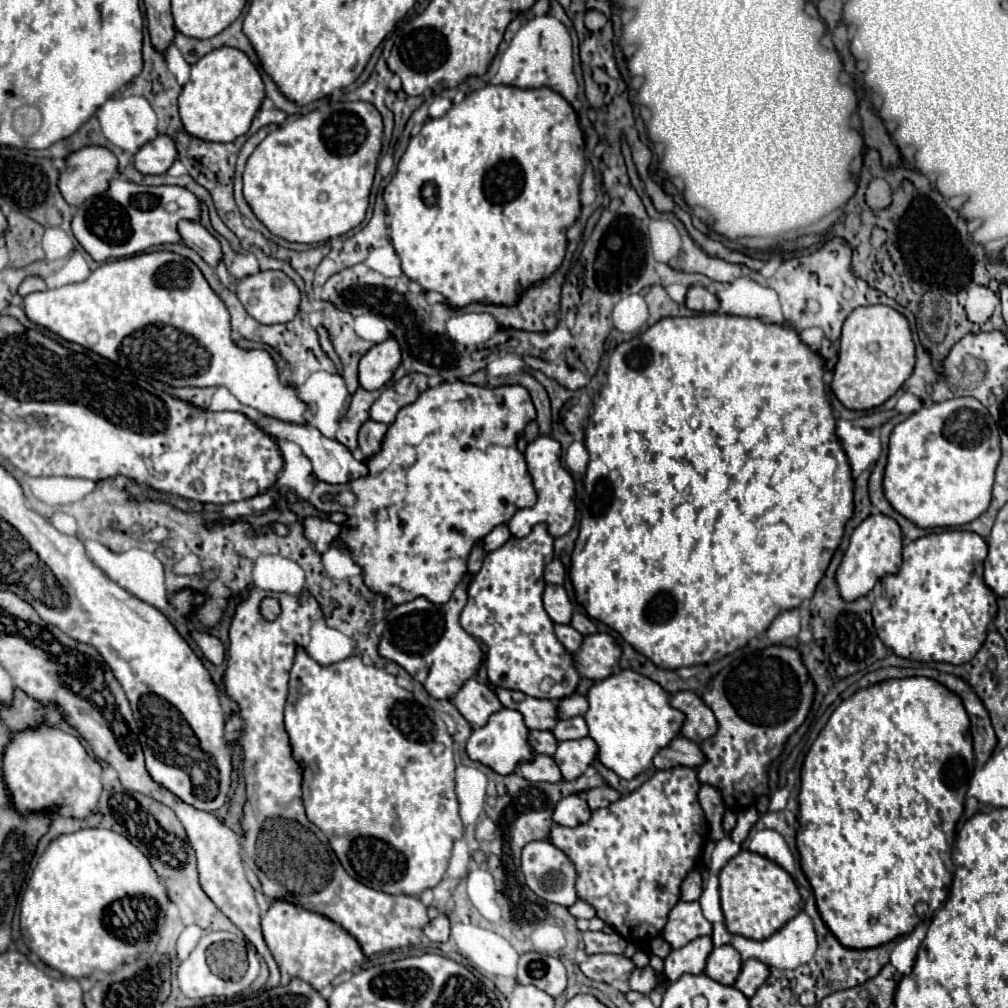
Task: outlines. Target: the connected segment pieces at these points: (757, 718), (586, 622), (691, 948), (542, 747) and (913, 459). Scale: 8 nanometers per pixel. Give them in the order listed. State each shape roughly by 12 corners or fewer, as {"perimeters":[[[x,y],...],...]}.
{"perimeters":[[[793,647],[745,653],[703,693],[719,721],[699,781],[731,811],[809,715]],[[575,613],[571,627],[583,635],[597,633],[595,621]],[[697,937],[665,959],[665,975],[703,973],[711,937]],[[533,731],[537,753],[553,757],[559,741],[551,731]],[[975,397],[895,425],[885,497],[921,529],[987,511],[999,431]]]}

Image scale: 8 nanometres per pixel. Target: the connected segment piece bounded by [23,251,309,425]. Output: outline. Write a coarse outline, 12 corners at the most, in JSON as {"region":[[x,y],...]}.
{"region":[[171,251],[29,293],[31,321],[173,387],[307,423]]}

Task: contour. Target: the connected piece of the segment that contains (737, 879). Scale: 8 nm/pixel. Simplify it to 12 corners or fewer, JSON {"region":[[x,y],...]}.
{"region":[[739,851],[719,873],[731,933],[763,941],[801,911],[793,877]]}

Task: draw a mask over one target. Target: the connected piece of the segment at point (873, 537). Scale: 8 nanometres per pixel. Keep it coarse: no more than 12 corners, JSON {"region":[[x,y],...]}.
{"region":[[869,515],[855,527],[837,569],[845,601],[897,573],[903,535],[897,521]]}

